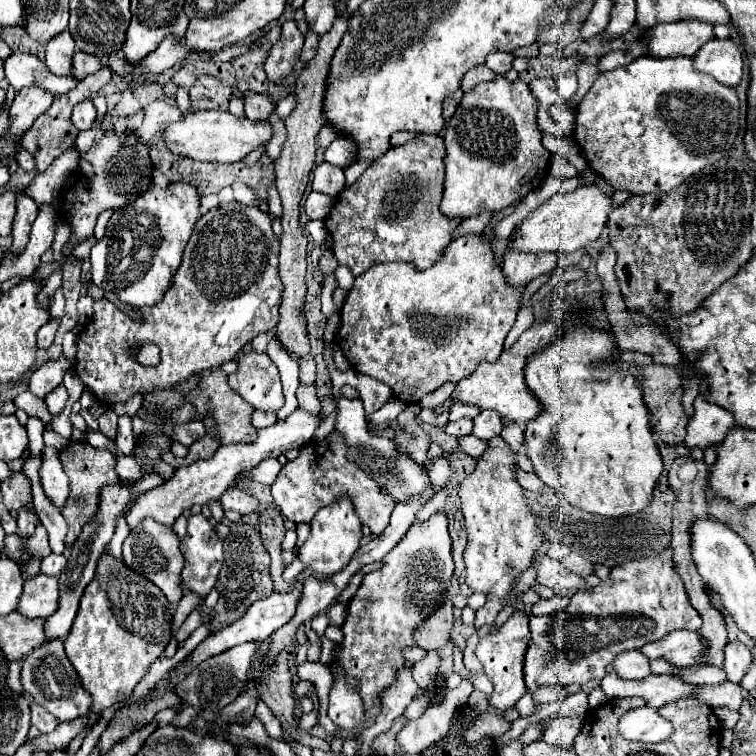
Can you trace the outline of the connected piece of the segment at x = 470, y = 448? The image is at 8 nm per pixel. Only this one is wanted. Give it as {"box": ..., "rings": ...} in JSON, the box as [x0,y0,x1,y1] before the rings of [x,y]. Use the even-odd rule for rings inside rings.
{"box":[458,434,488,458],"rings":[[[468,434],[468,436],[462,436],[462,438],[458,438],[458,448],[460,448],[462,452],[466,452],[466,454],[474,456],[474,458],[478,458],[480,454],[484,454],[486,446],[488,446],[488,444],[486,444],[484,440],[480,440],[480,438],[472,436],[472,434]]]}

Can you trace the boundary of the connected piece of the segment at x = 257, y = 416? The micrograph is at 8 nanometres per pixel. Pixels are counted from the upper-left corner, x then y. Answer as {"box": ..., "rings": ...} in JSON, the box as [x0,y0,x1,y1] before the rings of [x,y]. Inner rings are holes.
{"box":[254,410,276,428],"rings":[[[254,410],[254,420],[256,422],[256,428],[266,428],[266,426],[272,426],[276,422],[276,414],[274,412],[260,412],[260,410]]]}

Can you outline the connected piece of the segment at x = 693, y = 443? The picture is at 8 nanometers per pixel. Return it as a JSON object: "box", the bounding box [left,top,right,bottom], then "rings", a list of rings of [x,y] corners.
{"box":[684,394,734,448],"rings":[[[698,394],[694,400],[694,418],[688,422],[684,444],[688,448],[708,448],[720,444],[734,426],[734,414]]]}

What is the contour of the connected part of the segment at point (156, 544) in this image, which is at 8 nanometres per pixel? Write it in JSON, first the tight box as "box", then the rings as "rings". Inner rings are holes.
{"box":[122,520,184,604],"rings":[[[144,520],[144,528],[140,528],[140,532],[132,532],[124,540],[122,560],[128,568],[136,570],[138,574],[142,574],[144,578],[154,582],[166,594],[166,598],[170,602],[178,604],[178,600],[182,598],[182,590],[178,588],[178,580],[180,580],[180,570],[184,566],[184,558],[180,554],[178,538],[172,532],[172,528],[164,528],[162,524],[156,524],[154,520]]]}

